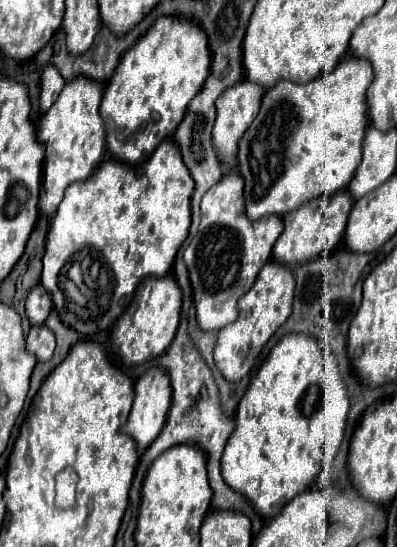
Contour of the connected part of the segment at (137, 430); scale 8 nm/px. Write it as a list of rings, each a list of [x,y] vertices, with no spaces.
[[[150,367],[134,385],[134,403],[126,419],[126,433],[144,451],[162,431],[170,409],[170,379],[160,367]]]

